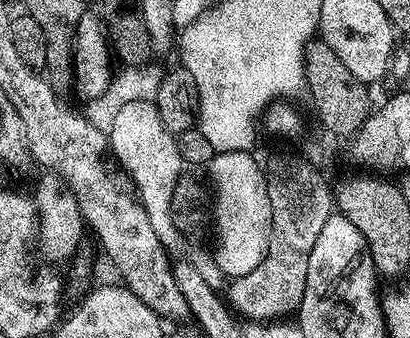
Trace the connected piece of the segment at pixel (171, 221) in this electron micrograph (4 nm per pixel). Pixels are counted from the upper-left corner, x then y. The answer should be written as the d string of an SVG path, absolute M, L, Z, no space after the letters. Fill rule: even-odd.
M153 102L126 103L114 118L113 130L110 133L110 150L120 166L132 177L140 203L146 210L146 216L150 218L150 226L154 226L154 234L158 234L165 250L177 257L186 257L190 264L197 264L199 260L205 260L209 253L204 250L187 253L188 244L180 233L183 231L181 225L176 222L176 213L172 211L176 184L186 165L182 154L178 154L176 136L168 133L168 128L160 121L160 116L162 117L161 109Z

